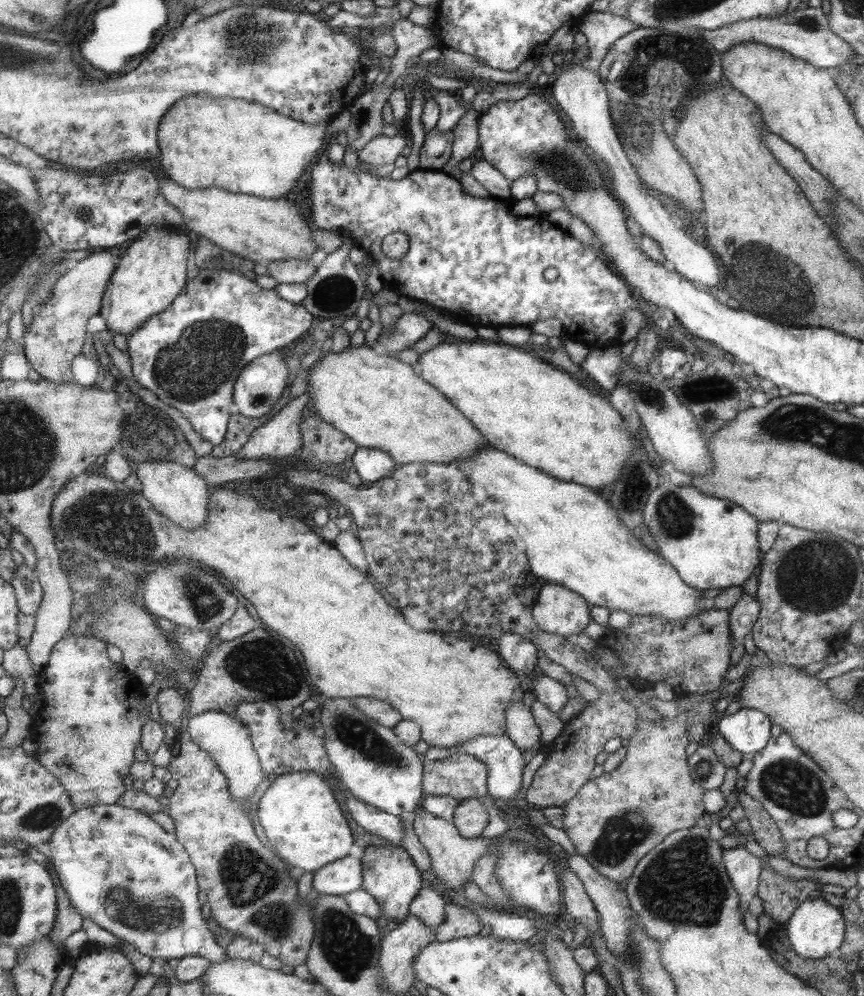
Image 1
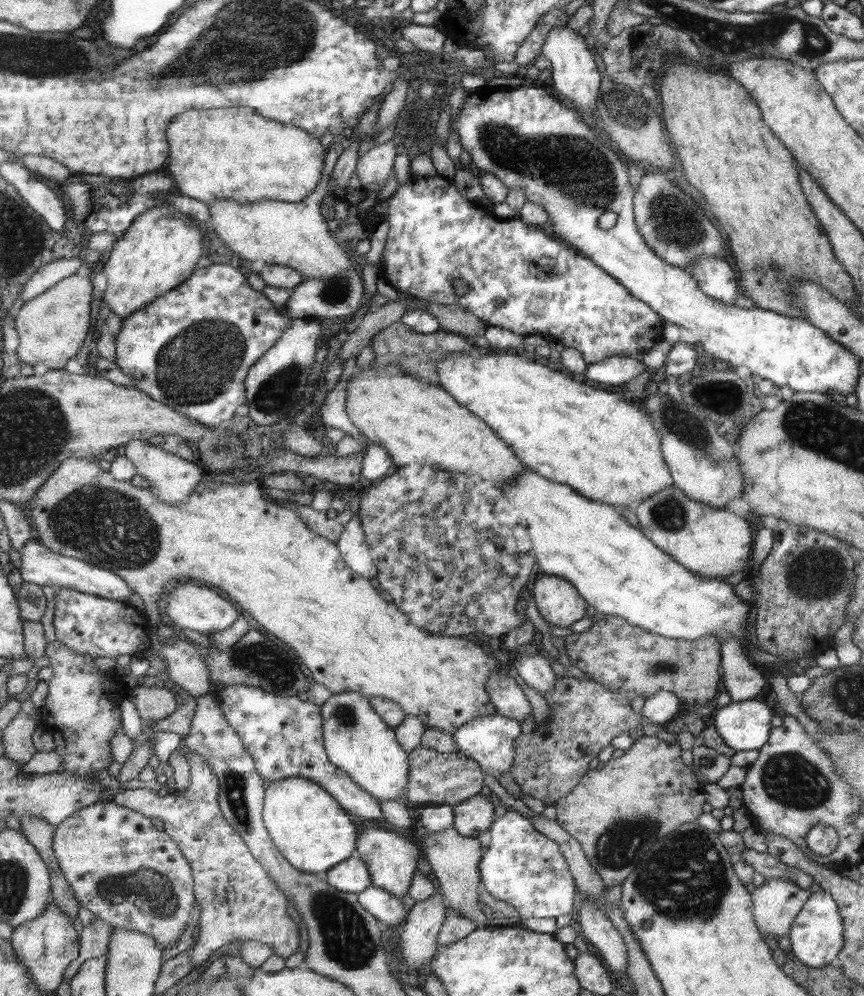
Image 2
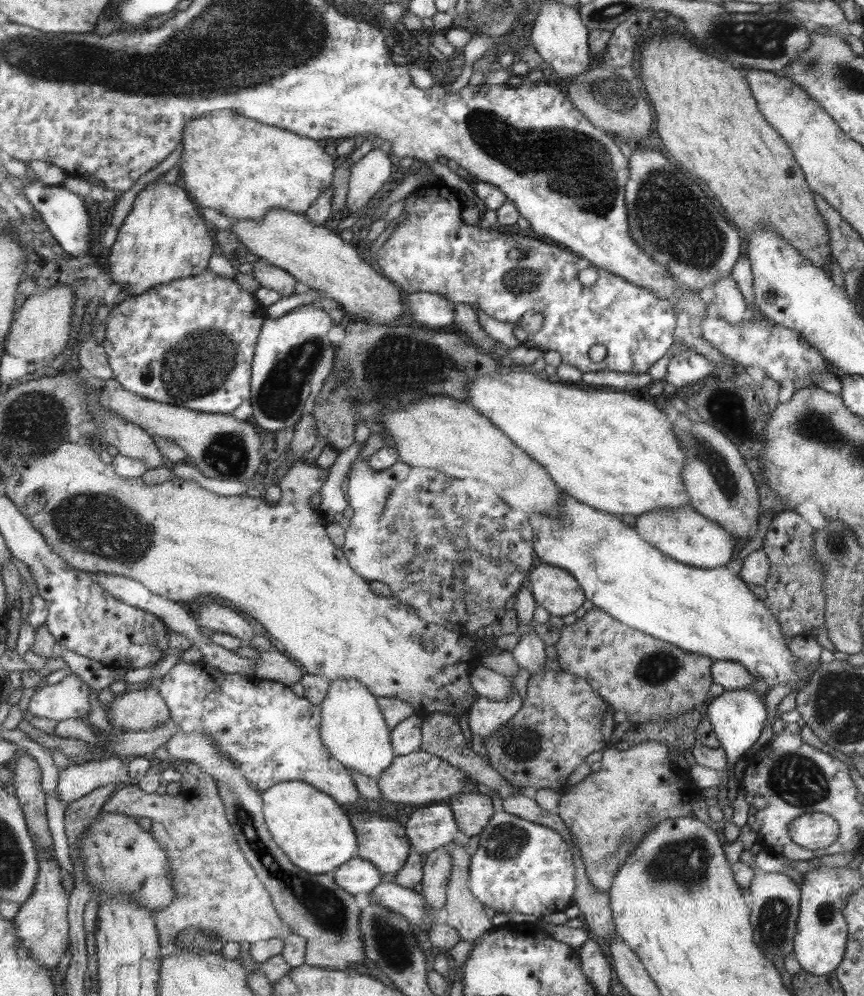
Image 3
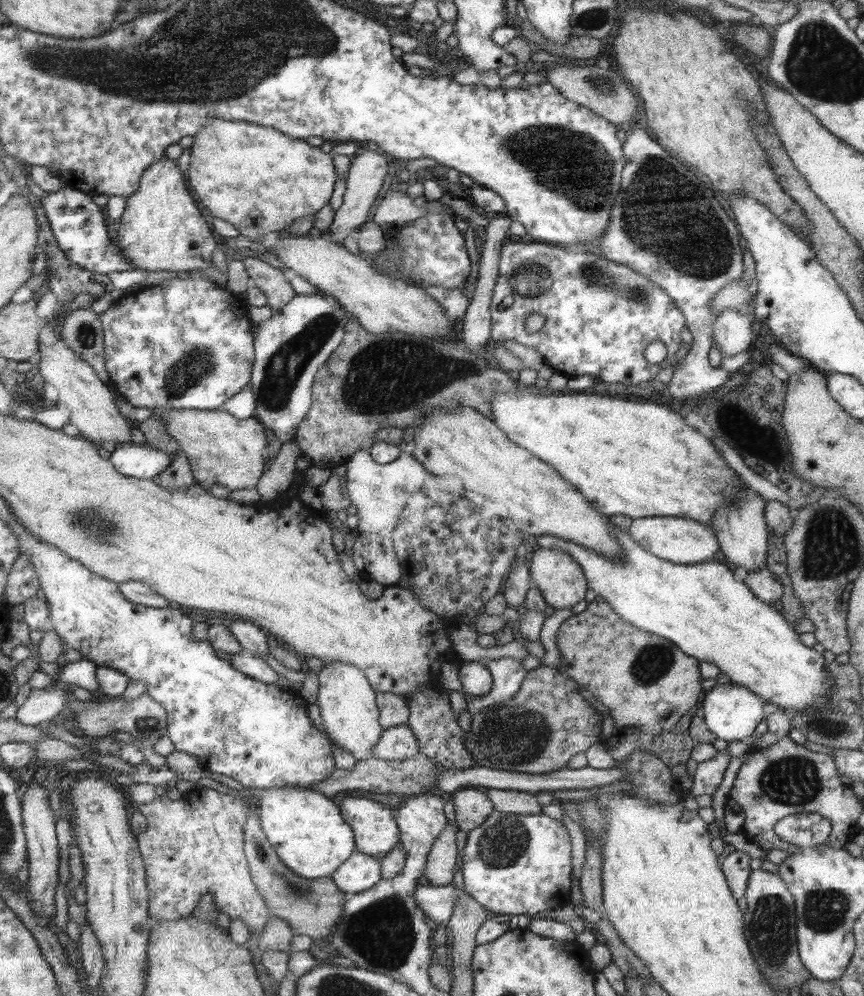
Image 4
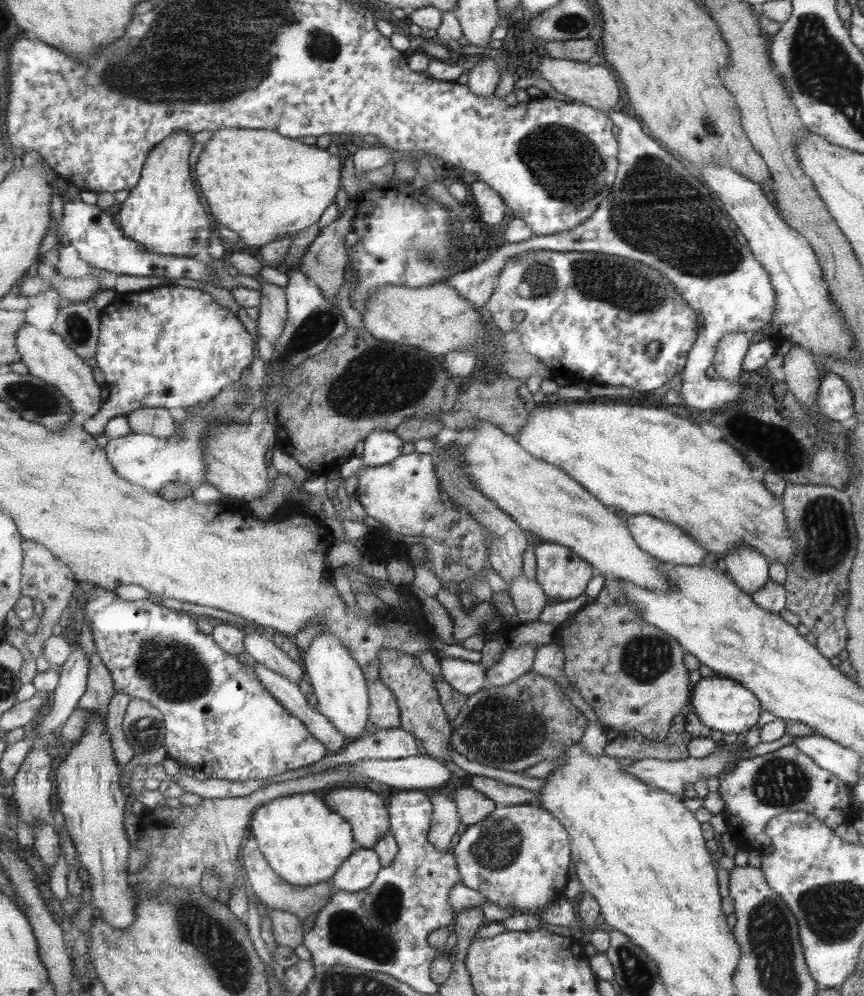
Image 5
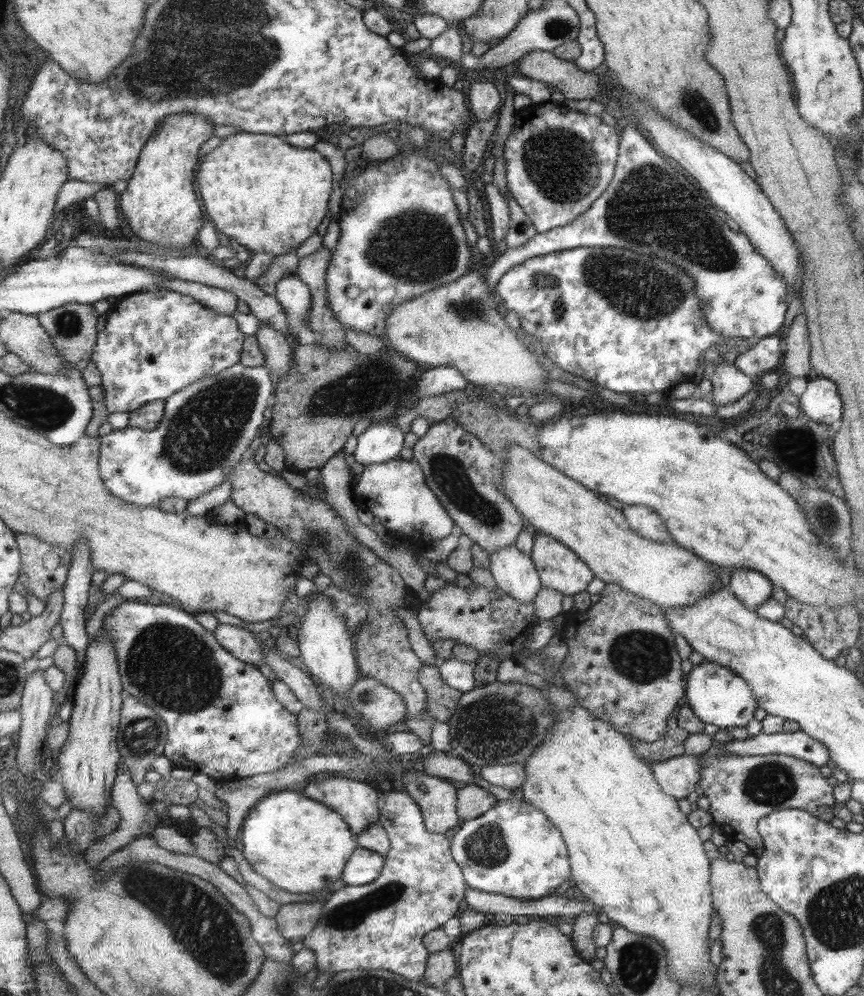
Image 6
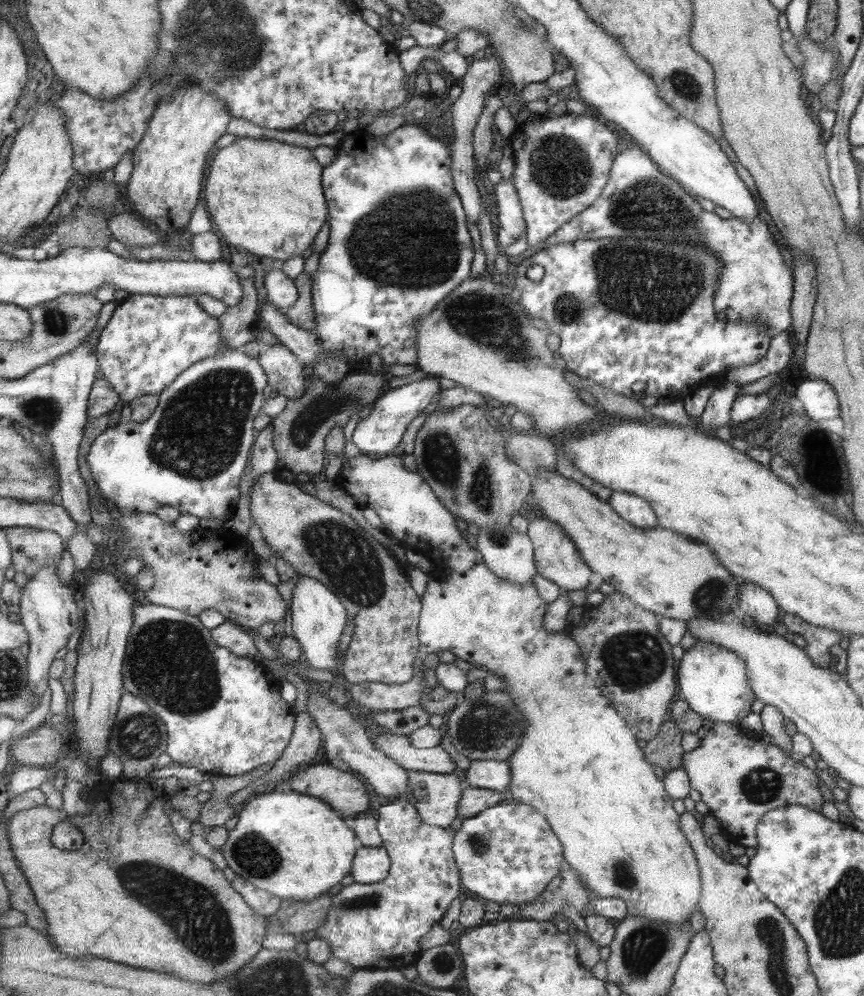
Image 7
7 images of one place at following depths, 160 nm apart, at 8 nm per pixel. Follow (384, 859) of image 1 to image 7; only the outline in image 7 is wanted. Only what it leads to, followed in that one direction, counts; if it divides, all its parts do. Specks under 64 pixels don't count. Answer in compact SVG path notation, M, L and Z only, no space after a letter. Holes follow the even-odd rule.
M328 763L317 764L316 766L309 766L305 770L295 772L293 777L287 777L283 786L291 786L291 791L299 794L311 795L313 798L320 798L324 803L329 804L339 814L353 819L358 812L367 811L367 796L365 796L365 788L359 780L355 780L351 776L351 772L339 772L337 768L331 768Z

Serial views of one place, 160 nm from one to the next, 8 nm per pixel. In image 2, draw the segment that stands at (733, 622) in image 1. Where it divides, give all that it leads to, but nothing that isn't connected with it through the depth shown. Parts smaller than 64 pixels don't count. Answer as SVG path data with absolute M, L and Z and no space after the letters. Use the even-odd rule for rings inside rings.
M735 637L722 638L719 645L721 651L721 673L723 681L723 690L730 696L733 702L753 699L760 696L765 688L765 677L753 662L748 659L748 654L743 652L742 647L736 641Z

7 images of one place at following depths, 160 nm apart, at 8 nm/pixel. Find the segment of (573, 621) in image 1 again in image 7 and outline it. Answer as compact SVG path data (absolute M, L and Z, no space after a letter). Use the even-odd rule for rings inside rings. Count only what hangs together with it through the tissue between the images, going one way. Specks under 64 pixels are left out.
M532 514L532 516L534 520L528 524L526 535L533 543L536 572L563 591L579 590L587 586L591 570L586 562L583 562L575 543L567 538L567 534L555 522L547 520L543 515Z

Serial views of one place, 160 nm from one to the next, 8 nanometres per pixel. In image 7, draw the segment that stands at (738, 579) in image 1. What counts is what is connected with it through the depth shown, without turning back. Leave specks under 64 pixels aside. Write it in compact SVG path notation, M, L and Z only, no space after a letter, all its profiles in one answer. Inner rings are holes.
M611 491L608 503L621 519L625 519L631 526L643 530L651 530L658 526L657 516L645 499L629 494L627 491Z

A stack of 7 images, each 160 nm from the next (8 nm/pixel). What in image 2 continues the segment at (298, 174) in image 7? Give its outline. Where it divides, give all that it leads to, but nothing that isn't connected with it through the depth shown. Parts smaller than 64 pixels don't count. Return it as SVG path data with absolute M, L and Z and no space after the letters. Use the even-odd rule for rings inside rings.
M229 107L229 108L213 108L213 109L199 109L191 108L174 118L175 122L171 122L166 130L167 140L170 142L171 157L167 160L165 172L171 174L174 178L175 186L179 189L181 194L187 195L189 198L199 200L206 204L211 204L213 200L229 199L239 204L249 204L250 202L259 202L260 200L272 200L281 202L301 202L318 186L321 178L321 170L323 170L323 156L325 150L319 144L319 140L313 135L309 135L305 130L301 130L297 126L291 126L274 120L263 118L258 115L253 109L247 107Z

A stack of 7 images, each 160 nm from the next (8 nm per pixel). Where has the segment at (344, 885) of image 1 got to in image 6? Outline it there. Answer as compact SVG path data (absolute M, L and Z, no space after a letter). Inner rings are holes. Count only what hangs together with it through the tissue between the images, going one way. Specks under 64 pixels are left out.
M359 847L346 862L341 880L349 886L369 884L379 876L383 865L384 858L380 854Z

